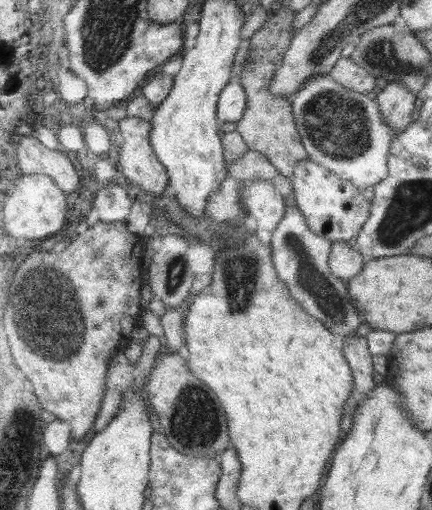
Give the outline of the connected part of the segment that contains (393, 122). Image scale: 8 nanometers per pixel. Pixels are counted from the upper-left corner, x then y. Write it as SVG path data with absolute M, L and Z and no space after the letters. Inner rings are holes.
M390 82L375 97L385 123L388 123L396 134L404 131L413 121L412 112L416 108L415 100L415 93L402 83Z

